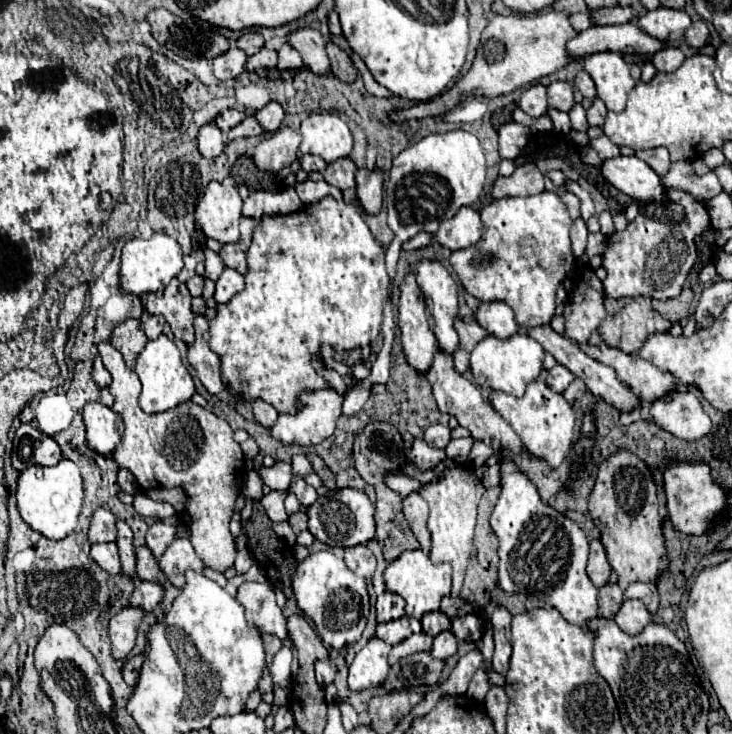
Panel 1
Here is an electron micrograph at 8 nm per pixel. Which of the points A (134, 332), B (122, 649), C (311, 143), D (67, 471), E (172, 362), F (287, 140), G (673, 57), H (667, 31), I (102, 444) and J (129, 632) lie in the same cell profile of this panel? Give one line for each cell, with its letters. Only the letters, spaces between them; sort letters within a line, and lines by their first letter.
A
B J
C
D
E
F
G
H
I

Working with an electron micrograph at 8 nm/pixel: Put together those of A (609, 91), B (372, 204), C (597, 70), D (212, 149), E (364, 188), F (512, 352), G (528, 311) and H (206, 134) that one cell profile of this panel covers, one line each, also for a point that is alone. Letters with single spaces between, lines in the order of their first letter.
A C
B E
D H
F
G

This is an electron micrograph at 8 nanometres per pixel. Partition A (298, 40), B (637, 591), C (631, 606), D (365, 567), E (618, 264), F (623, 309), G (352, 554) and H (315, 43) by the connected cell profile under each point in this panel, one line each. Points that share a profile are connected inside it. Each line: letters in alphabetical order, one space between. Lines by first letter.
A H
B
C
D G
E
F

